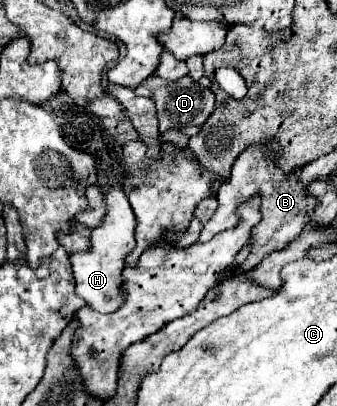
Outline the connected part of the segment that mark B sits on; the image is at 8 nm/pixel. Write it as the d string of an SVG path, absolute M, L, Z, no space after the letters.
M252 145L234 161L228 183L220 185L220 189L216 193L220 207L216 209L212 219L208 223L204 223L200 237L198 237L198 243L206 243L206 239L212 239L216 233L220 233L224 229L232 229L234 225L238 225L238 221L240 221L236 215L238 207L246 201L252 201L256 195L262 197L262 205L260 205L262 221L252 229L250 255L238 267L238 273L250 271L268 253L272 253L274 249L282 249L286 243L290 243L294 237L298 237L302 233L306 221L308 221L308 211L316 205L316 201L308 197L306 189L302 189L298 185L298 173L286 175L282 169L278 169L274 165L272 159L268 159L268 149L264 149L264 145Z

